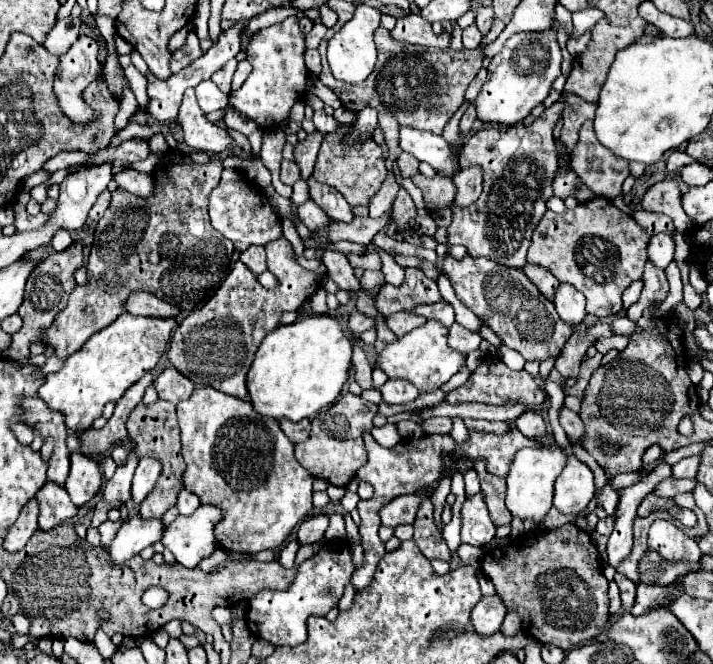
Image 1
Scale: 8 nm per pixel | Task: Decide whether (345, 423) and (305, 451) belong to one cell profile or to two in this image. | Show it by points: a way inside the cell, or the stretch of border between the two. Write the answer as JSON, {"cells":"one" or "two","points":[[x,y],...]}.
{"cells":"one","points":[[324,434]]}

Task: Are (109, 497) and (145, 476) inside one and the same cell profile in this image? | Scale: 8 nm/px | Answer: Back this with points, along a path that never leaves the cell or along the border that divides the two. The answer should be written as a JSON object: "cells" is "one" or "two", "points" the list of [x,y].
{"cells":"two","points":[[131,498],[132,480],[139,461]]}

